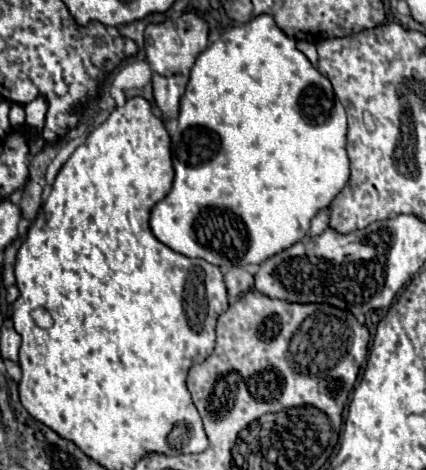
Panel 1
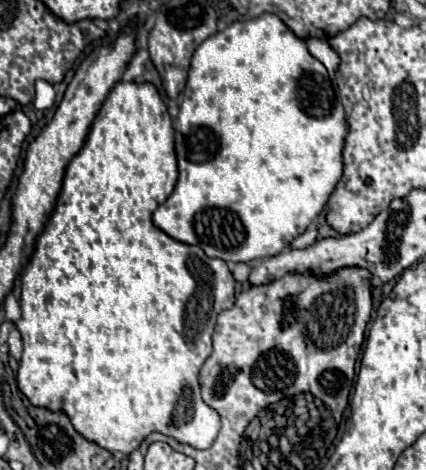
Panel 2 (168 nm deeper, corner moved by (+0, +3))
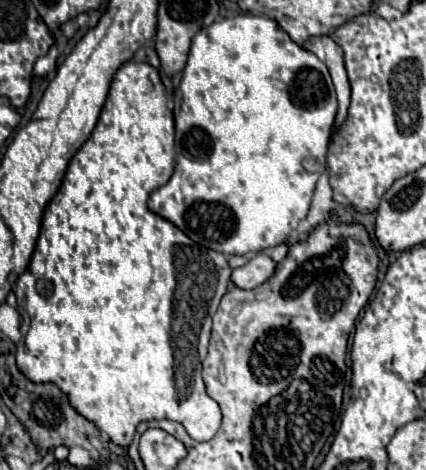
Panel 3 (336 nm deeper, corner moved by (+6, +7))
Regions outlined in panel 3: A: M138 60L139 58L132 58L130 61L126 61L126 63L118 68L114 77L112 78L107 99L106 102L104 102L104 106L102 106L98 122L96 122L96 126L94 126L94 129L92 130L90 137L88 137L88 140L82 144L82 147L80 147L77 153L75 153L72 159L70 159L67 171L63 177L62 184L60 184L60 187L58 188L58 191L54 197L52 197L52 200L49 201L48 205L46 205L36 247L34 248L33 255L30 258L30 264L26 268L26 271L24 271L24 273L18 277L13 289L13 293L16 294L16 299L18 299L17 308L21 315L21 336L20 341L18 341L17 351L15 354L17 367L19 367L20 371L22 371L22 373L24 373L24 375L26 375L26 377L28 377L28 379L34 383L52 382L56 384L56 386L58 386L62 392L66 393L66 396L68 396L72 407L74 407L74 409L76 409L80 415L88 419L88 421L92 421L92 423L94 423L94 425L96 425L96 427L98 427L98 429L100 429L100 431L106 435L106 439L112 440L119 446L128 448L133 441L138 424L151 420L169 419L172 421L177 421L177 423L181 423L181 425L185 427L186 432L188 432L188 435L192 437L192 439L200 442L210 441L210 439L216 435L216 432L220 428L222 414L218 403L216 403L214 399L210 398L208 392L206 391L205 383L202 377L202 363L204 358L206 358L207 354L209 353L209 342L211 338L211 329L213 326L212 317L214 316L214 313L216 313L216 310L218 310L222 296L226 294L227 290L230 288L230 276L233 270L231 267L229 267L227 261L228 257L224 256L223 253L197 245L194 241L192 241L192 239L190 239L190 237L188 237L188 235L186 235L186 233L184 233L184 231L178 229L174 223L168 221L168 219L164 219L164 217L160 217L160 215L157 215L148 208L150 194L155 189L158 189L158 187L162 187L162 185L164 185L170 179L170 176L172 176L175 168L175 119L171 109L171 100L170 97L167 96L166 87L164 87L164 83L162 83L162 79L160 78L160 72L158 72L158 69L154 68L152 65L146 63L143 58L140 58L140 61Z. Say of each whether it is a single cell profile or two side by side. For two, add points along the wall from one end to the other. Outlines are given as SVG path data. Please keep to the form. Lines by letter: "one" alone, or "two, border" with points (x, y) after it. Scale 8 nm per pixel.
A: one

